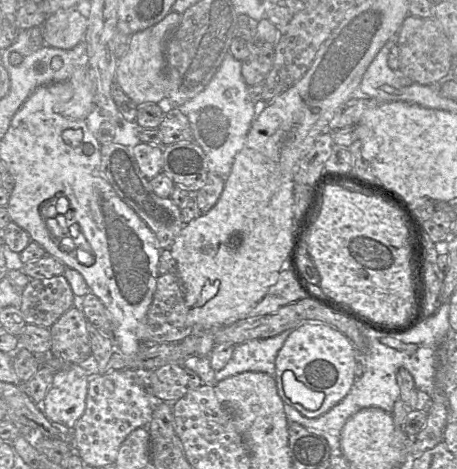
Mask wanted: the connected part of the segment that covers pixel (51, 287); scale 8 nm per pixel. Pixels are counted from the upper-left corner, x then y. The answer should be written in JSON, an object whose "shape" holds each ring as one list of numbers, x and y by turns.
{"shape":[[63,275,29,278,22,292,19,309,26,324,51,328,65,312,78,303]]}

